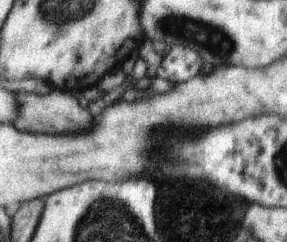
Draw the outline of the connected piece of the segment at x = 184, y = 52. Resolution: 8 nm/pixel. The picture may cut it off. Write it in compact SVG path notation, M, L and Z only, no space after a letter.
M176 45L169 48L157 69L157 76L171 83L182 83L202 70L202 56L188 45Z

